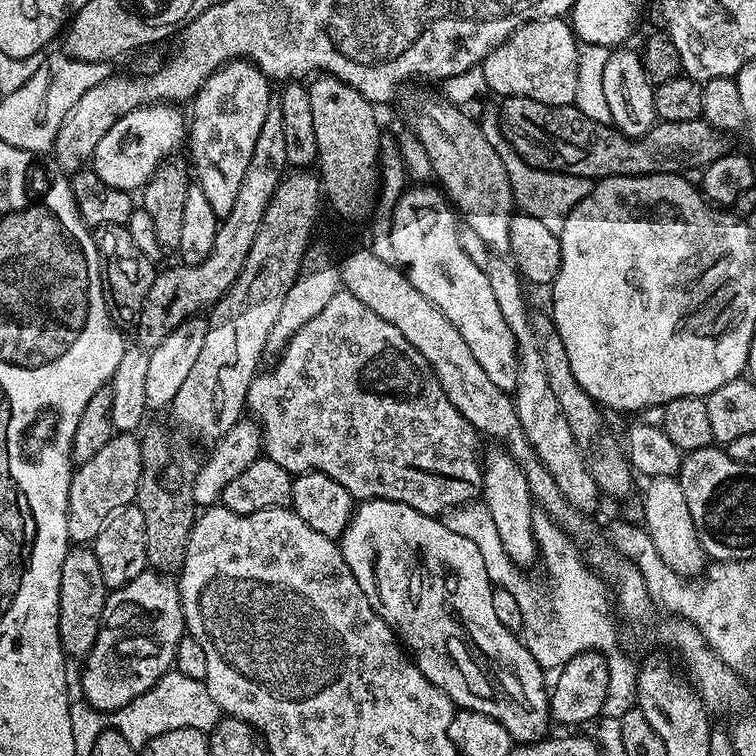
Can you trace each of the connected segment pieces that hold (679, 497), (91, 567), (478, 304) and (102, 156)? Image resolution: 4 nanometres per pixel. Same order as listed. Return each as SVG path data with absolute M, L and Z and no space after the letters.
M654 476L647 481L642 503L644 506L643 527L647 528L650 538L654 538L654 546L658 546L658 554L662 554L662 562L666 562L679 576L696 578L705 571L706 557L698 542L698 534L694 530L694 518L690 518L690 506L686 506L686 494L682 494L682 486L676 476Z
M69 547L66 558L62 562L60 610L58 612L60 645L64 647L69 657L83 658L94 646L109 591L106 582L102 582L102 566L98 566L98 558L92 553L91 547Z
M412 186L397 202L393 214L394 261L454 326L470 346L478 366L490 374L494 386L511 393L518 382L515 338L502 318L498 303L491 298L480 300L476 291L482 288L482 268L465 257L460 245L458 216L439 187Z
M167 103L147 104L118 118L118 122L102 134L102 142L98 142L90 161L91 171L96 172L106 186L114 186L123 192L135 193L143 189L145 182L156 173L158 165L171 157L175 153L172 151L183 140L185 143L186 116L176 108L179 107Z

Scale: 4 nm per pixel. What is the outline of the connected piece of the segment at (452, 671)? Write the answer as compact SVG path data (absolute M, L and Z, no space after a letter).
M365 500L353 511L352 521L348 523L348 529L345 530L344 535L339 537L338 543L340 552L346 558L346 566L350 566L354 578L358 578L358 586L362 586L366 598L376 608L376 613L391 626L401 645L410 653L411 659L415 660L418 670L422 670L422 674L426 674L426 678L430 678L430 682L434 682L434 686L441 688L457 709L476 711L478 714L496 719L506 728L516 744L533 744L536 740L543 740L549 735L548 698L550 688L547 683L544 685L545 669L540 667L534 654L530 654L527 643L517 633L506 630L506 626L502 626L502 621L497 618L492 597L493 582L486 574L486 562L482 558L482 554L478 554L478 546L474 546L474 542L470 538L462 538L462 534L454 534L454 530L450 530L444 525L443 519L422 514L402 502Z

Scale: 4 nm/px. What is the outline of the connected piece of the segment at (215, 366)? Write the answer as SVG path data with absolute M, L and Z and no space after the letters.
M312 170L289 171L281 180L278 190L274 190L274 198L270 198L270 206L266 206L262 226L258 226L258 238L254 238L254 246L250 246L250 254L246 254L246 262L236 281L229 286L228 293L212 305L208 328L203 329L202 351L194 361L190 375L182 381L178 394L174 394L172 399L170 413L189 432L189 437L197 436L207 442L218 441L224 437L226 430L230 430L230 426L237 424L245 415L250 382L257 376L260 360L264 356L266 334L270 334L274 327L282 301L290 291L290 286L294 286L302 258L308 245L313 243L312 231L320 216L320 200L322 204L322 185L319 175Z

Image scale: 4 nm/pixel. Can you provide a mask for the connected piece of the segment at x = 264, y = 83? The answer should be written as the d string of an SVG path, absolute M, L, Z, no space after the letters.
M246 59L231 60L210 74L190 101L191 167L195 183L202 194L206 194L206 202L210 202L210 210L214 210L217 218L230 214L234 198L238 198L246 166L250 166L250 157L254 155L254 142L262 131L262 122L266 122L268 106L274 100L271 87L273 85L257 64Z

